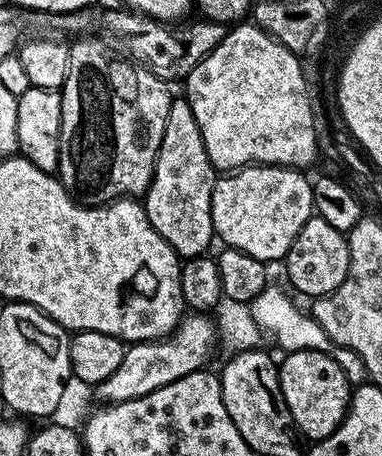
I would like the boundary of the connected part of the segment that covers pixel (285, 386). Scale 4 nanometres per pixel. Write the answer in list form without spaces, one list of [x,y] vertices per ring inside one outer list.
[[[292,350],[281,359],[278,367],[280,392],[284,392],[284,404],[288,404],[288,412],[297,426],[303,439],[321,440],[332,436],[339,424],[346,419],[346,411],[350,408],[352,383],[344,376],[340,364],[319,350]]]

